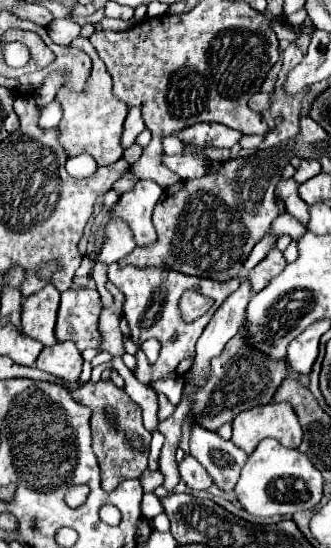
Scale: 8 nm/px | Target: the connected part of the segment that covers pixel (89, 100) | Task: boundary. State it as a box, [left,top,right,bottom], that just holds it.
[55,35,127,165]

